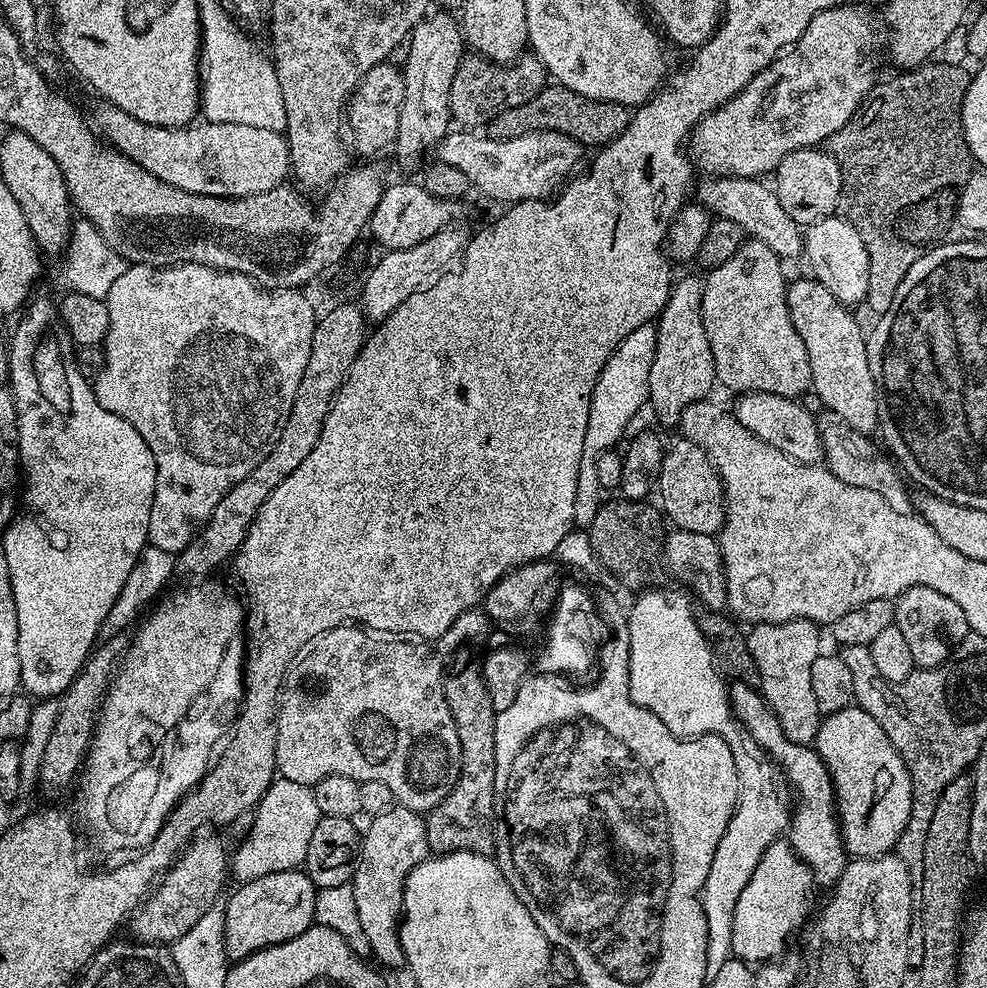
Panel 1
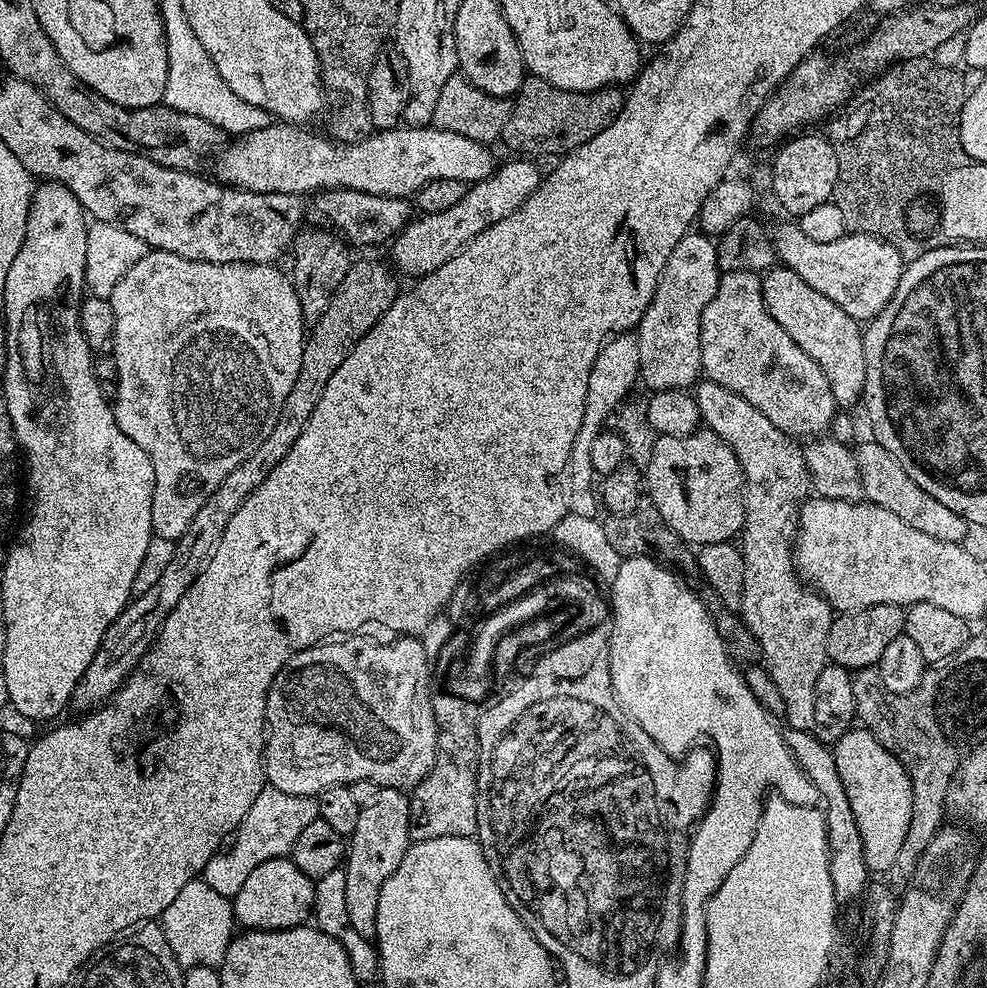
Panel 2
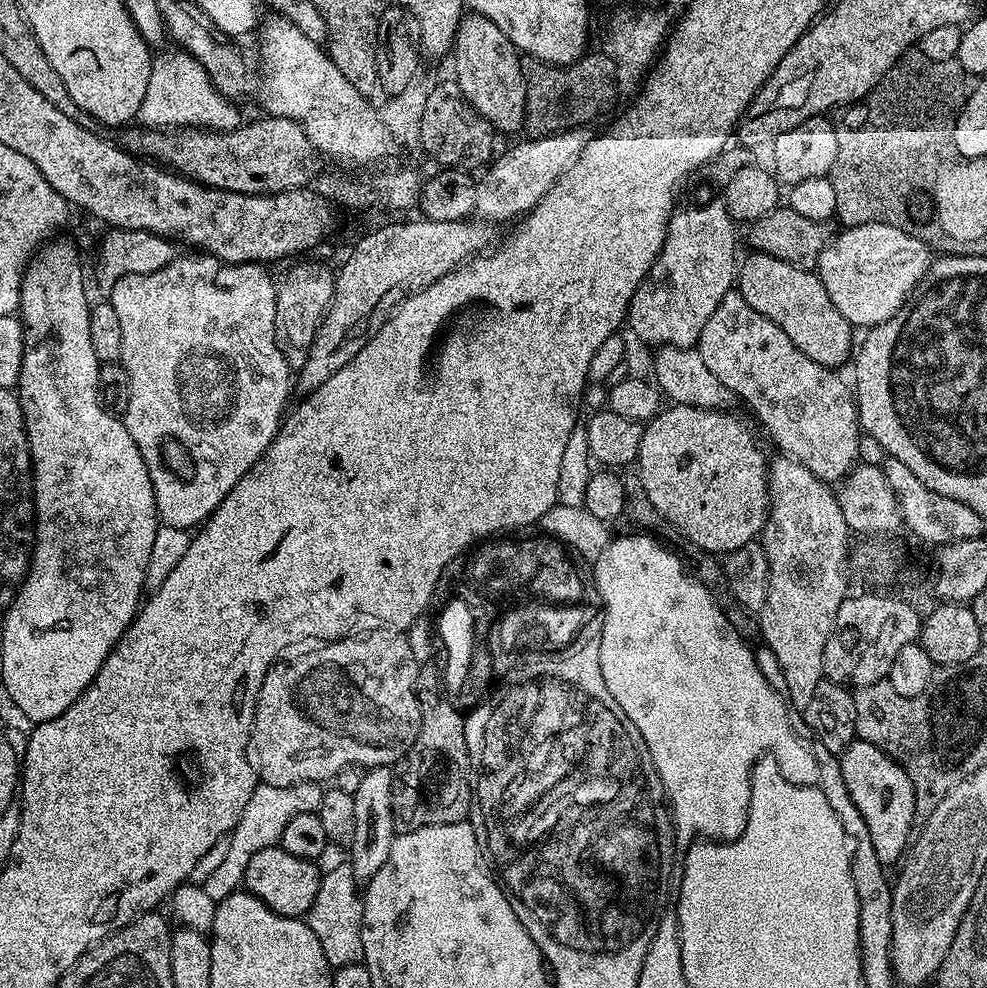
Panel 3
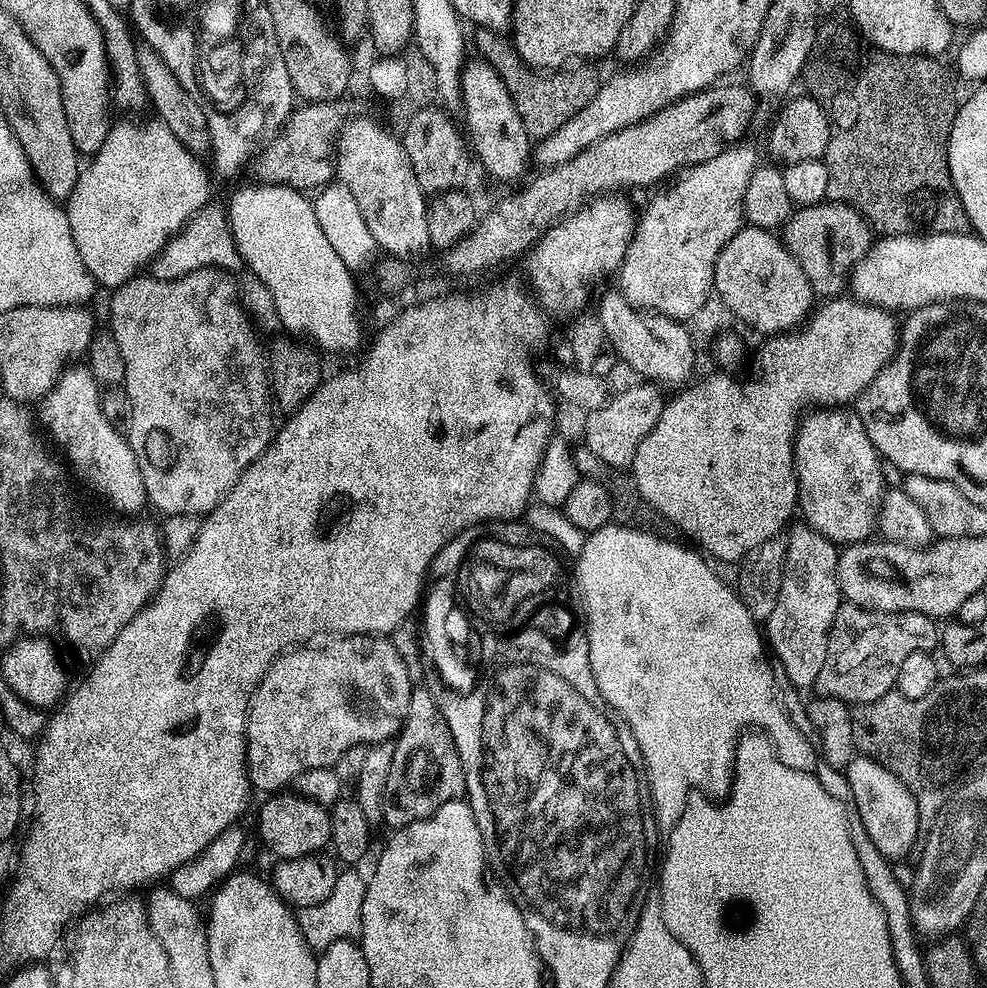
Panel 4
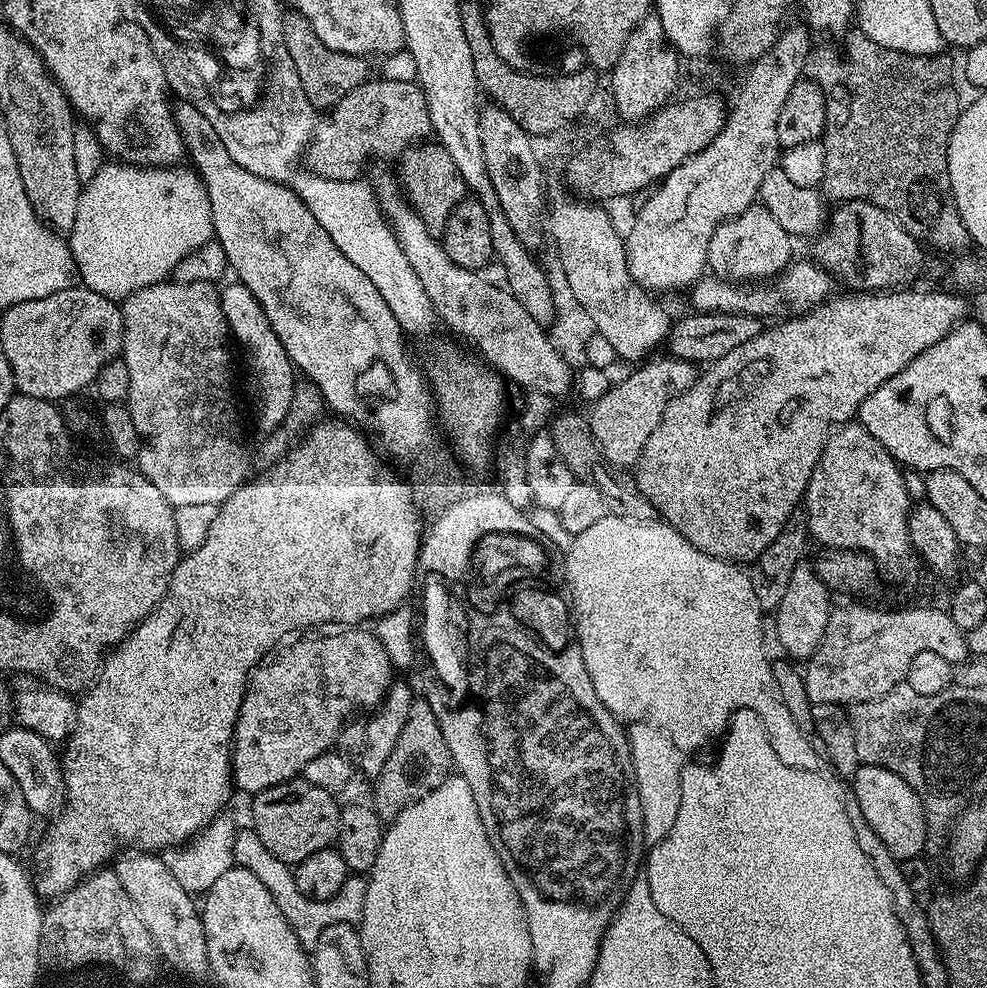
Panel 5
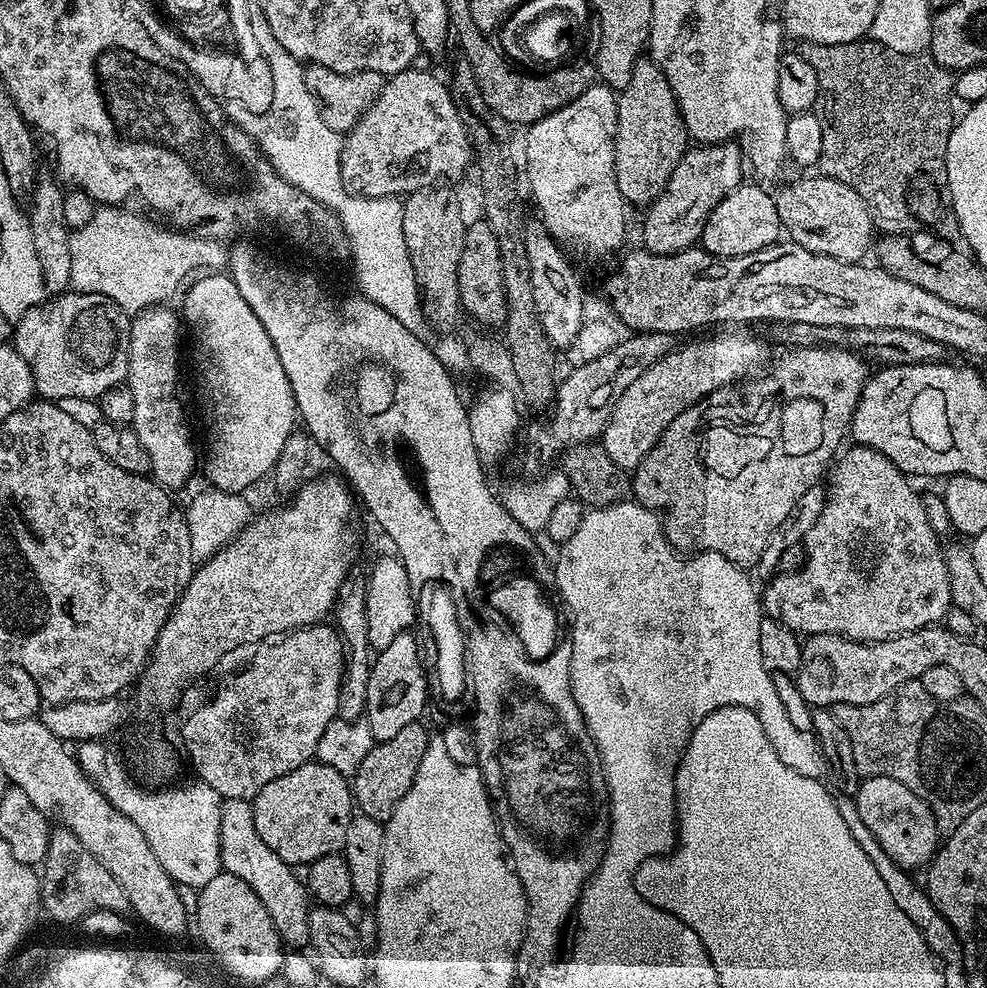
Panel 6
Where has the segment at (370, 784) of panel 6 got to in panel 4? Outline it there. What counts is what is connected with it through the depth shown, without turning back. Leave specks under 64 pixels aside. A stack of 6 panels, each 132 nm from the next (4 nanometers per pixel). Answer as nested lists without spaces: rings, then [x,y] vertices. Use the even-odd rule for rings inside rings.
[[[416,686],[412,689],[410,710],[406,714],[400,735],[395,737],[394,762],[390,762],[390,774],[386,778],[383,823],[389,824],[389,829],[392,830],[406,828],[415,820],[425,820],[427,816],[432,816],[439,808],[446,806],[446,802],[459,800],[466,792],[466,777],[454,738],[450,734],[450,726],[446,724],[446,718],[440,713],[433,689],[420,687],[424,686]]]

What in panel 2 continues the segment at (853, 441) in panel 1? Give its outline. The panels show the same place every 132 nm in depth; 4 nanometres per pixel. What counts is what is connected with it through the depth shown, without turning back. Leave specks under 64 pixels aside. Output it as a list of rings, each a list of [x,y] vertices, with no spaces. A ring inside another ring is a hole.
[[[871,438],[865,440],[865,444],[860,442],[855,445],[854,451],[864,496],[871,503],[890,510],[890,514],[898,514],[898,518],[902,518],[906,526],[914,526],[914,530],[922,530],[922,534],[930,534],[930,538],[938,538],[938,542],[959,544],[967,541],[970,525],[966,518],[962,518],[962,514],[954,514],[954,510],[942,506],[942,502],[934,498],[934,494],[926,494],[926,490],[922,490],[922,486],[918,486],[918,482],[914,482],[914,478],[910,478],[906,470],[902,470],[902,462],[898,462],[898,458],[894,458],[894,454],[886,450],[886,446]]]

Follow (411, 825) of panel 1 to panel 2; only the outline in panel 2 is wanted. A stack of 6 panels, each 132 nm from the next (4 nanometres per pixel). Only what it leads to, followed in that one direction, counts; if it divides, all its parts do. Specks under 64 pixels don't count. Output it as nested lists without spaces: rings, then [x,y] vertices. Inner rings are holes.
[[[380,788],[374,799],[358,814],[358,826],[354,826],[350,843],[346,848],[346,914],[350,914],[350,926],[358,934],[369,938],[376,935],[378,918],[378,894],[382,882],[398,870],[398,862],[407,854],[410,847],[408,834],[409,797],[398,788]]]

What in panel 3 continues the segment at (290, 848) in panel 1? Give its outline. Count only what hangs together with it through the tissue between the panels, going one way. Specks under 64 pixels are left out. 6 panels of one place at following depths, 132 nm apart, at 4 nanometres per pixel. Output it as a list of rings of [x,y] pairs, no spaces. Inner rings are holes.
[[[315,780],[298,782],[294,786],[257,783],[254,794],[250,794],[250,802],[246,802],[246,810],[242,810],[242,818],[238,818],[238,822],[232,827],[230,850],[226,853],[226,859],[214,869],[210,878],[206,878],[202,886],[206,894],[210,894],[212,900],[219,902],[237,892],[244,883],[246,865],[250,863],[250,858],[254,858],[258,850],[277,847],[282,838],[282,830],[286,830],[286,822],[290,822],[290,818],[307,812],[319,813],[323,793],[324,788]]]

